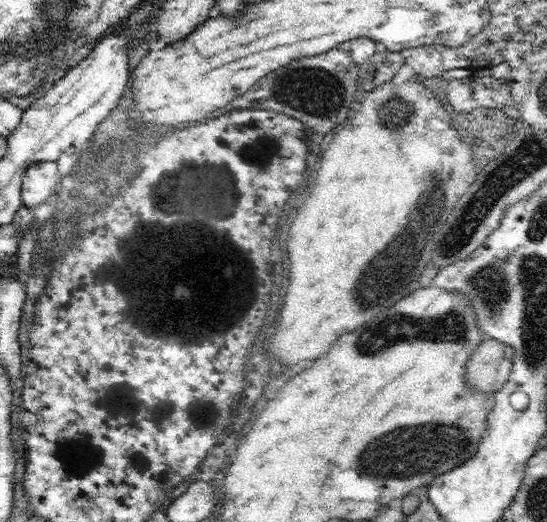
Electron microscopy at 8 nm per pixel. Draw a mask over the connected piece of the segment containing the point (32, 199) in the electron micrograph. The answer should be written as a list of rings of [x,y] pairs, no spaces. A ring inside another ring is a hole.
[[[54,161],[34,163],[27,170],[22,182],[22,206],[34,208],[50,198],[60,172]]]

